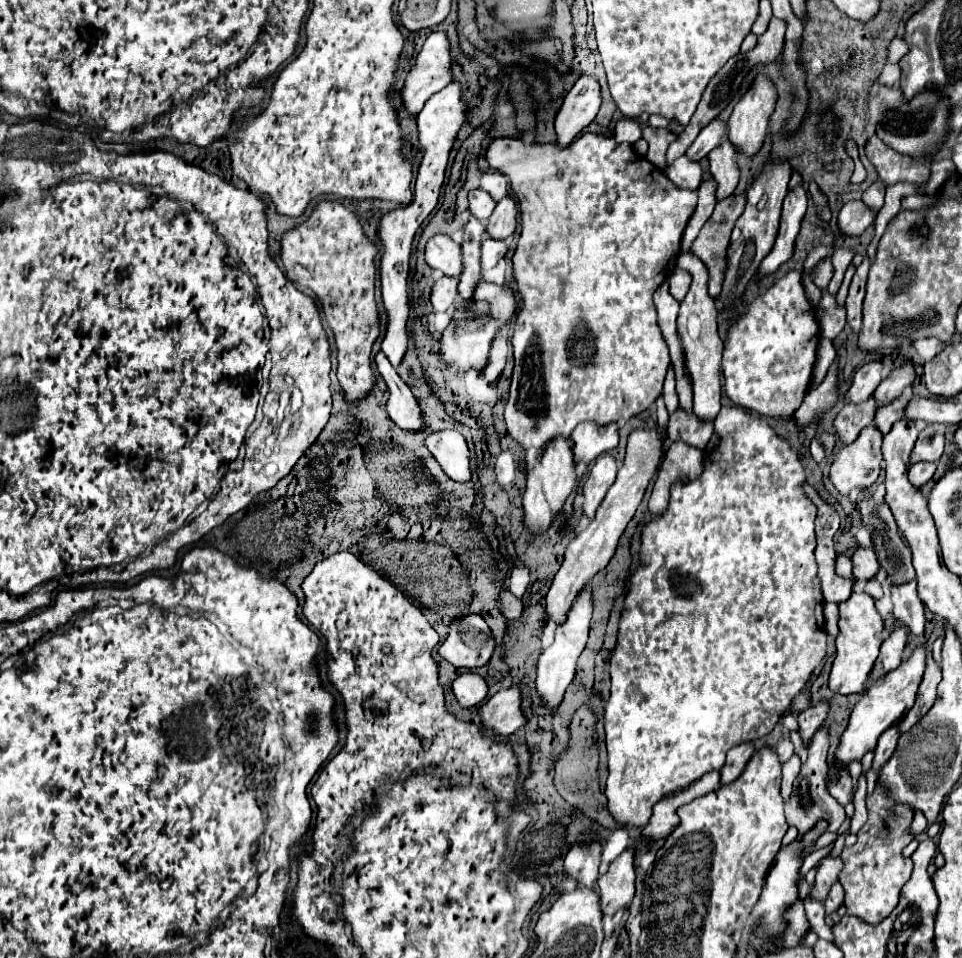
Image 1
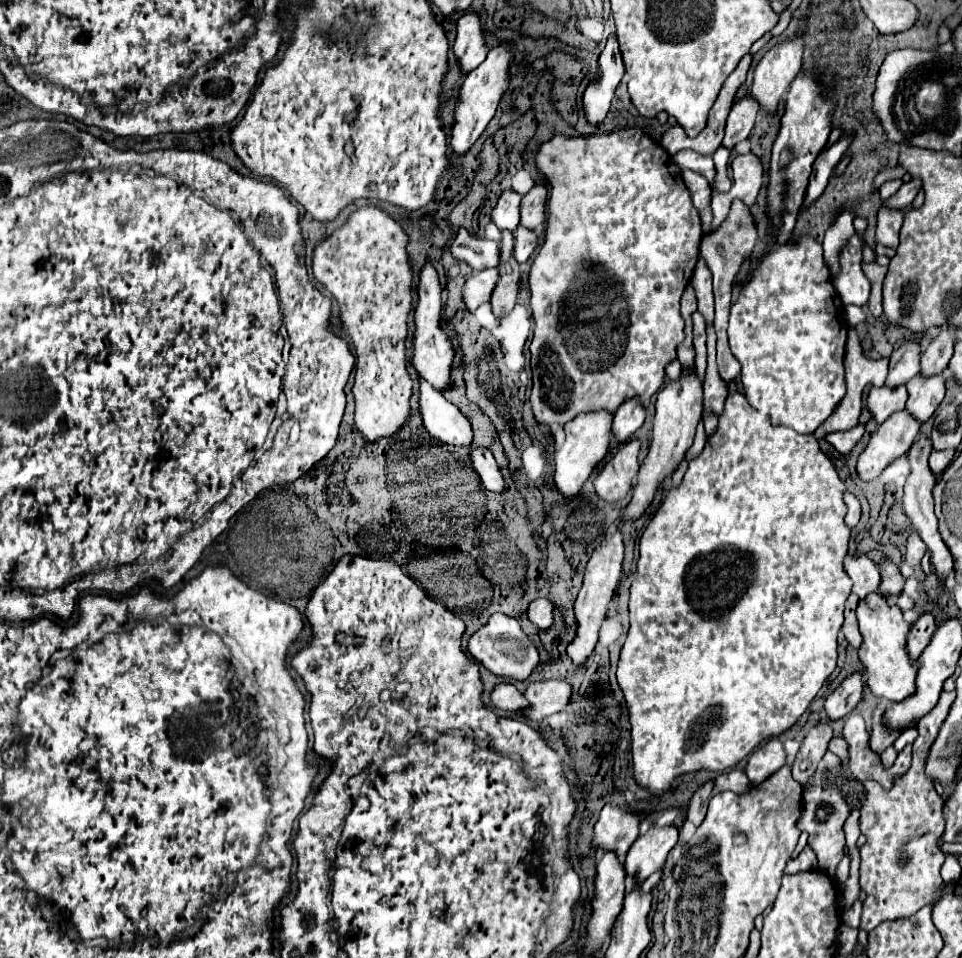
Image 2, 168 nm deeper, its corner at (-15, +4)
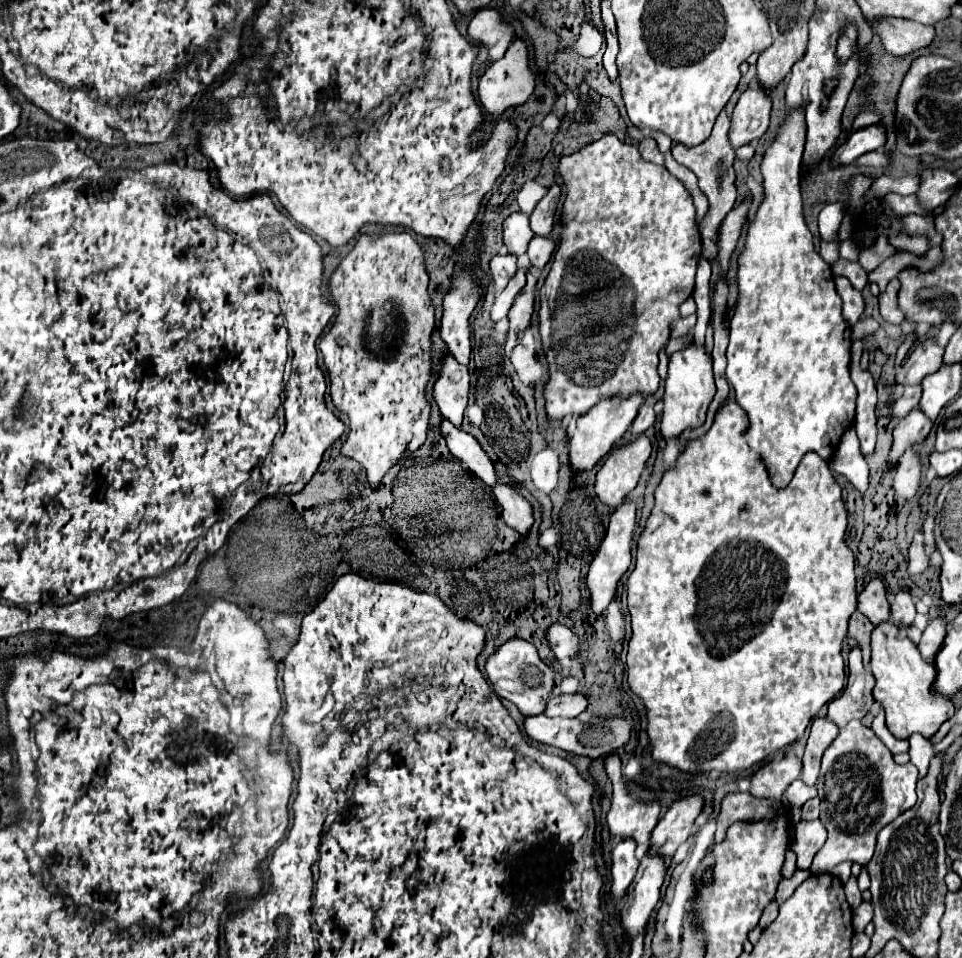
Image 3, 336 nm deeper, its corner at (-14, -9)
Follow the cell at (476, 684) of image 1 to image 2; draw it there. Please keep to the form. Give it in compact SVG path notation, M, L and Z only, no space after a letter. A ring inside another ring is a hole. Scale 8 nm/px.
M497 683L489 695L489 701L501 711L519 713L523 707L527 707L527 699L521 695L521 691L517 691L513 683Z

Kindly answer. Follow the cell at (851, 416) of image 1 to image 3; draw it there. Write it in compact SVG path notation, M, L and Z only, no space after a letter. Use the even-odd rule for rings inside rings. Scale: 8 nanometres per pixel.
M906 386L902 396L892 404L892 414L894 414L894 420L902 420L910 410L914 410L918 406L922 398L922 386Z

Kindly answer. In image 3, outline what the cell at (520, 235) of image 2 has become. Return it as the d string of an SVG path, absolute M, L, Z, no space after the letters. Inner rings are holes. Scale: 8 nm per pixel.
M534 236L528 246L528 256L534 268L544 268L556 250L556 242L552 238Z

